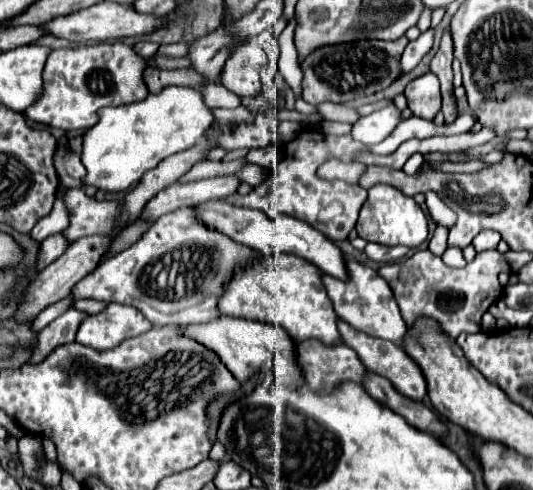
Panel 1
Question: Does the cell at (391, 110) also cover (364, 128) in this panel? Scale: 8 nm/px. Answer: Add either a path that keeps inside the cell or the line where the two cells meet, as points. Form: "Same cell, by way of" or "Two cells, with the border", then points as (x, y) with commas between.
Same cell, by way of (374, 131)

